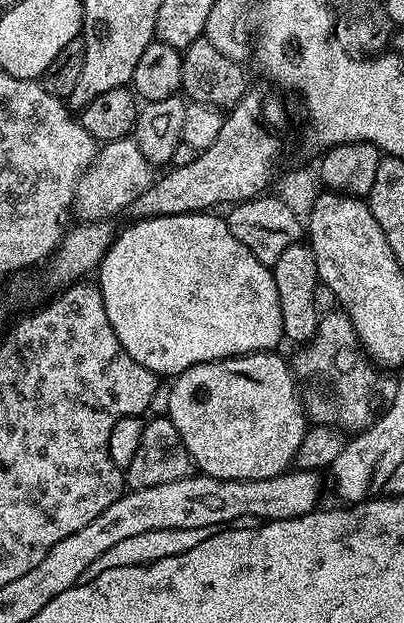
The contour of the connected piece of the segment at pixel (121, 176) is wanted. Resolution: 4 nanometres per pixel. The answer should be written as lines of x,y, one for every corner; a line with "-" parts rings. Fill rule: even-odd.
134,138
108,140
95,153
95,161
87,167
87,172
75,188
74,215
80,221
111,220
118,212
124,213
133,198
149,190
157,177
156,169
141,154

